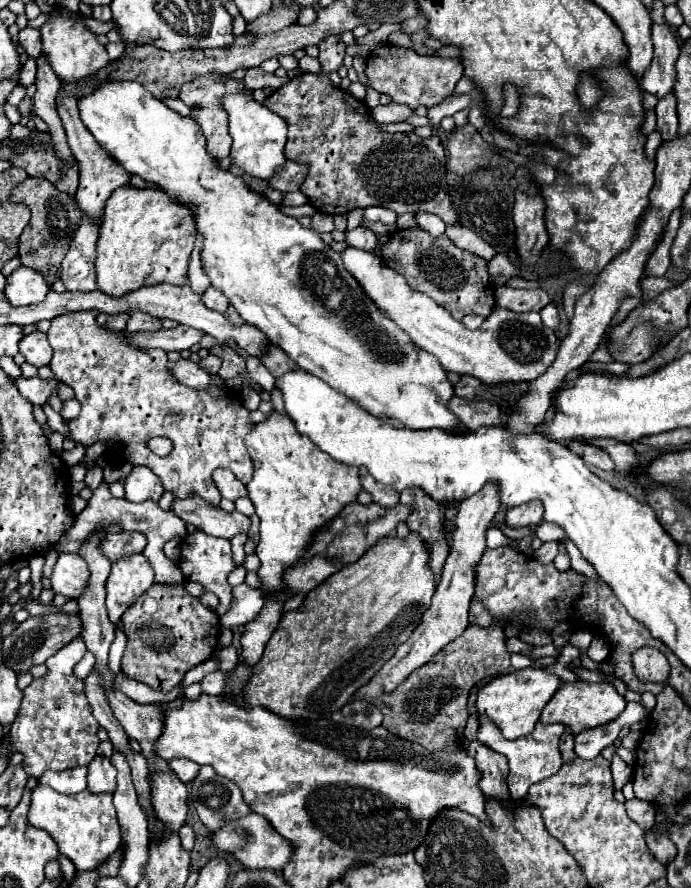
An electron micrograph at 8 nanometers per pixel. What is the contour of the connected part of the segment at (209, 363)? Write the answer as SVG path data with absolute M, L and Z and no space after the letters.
M208 354L206 358L200 360L200 368L204 368L208 374L218 374L220 364L222 364L222 360L218 356L212 356L212 354Z

